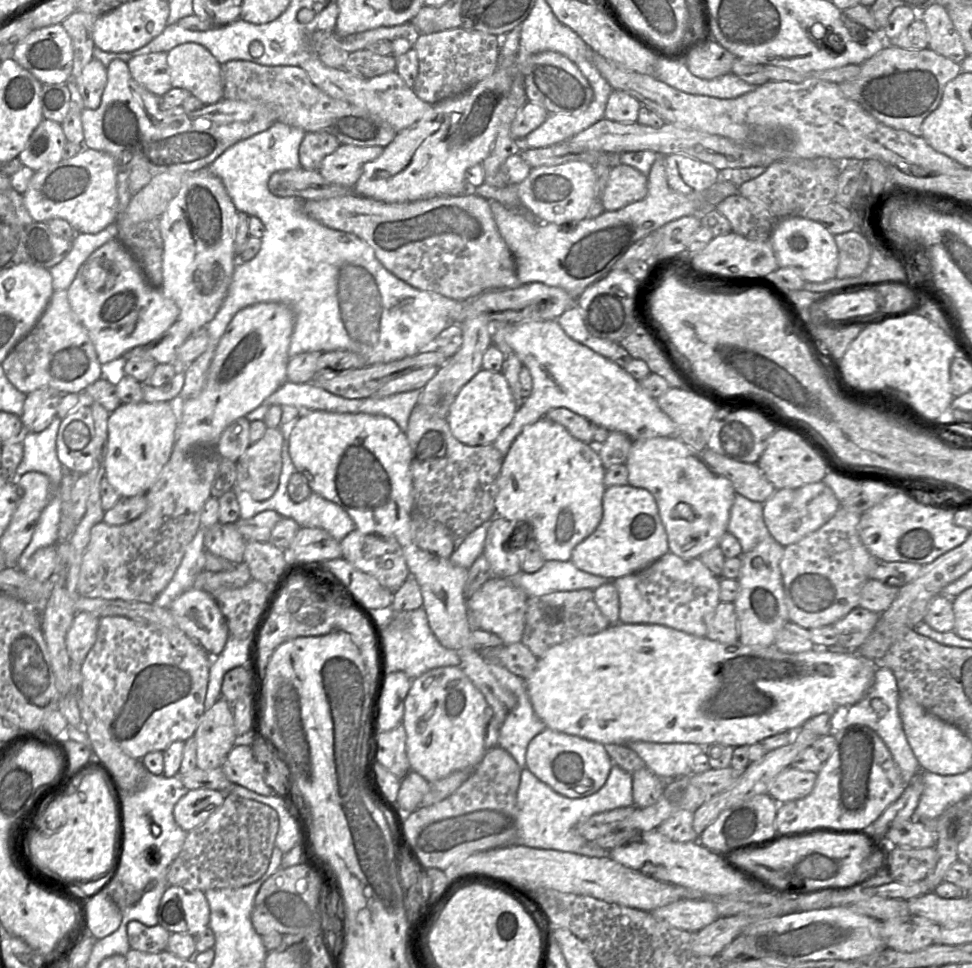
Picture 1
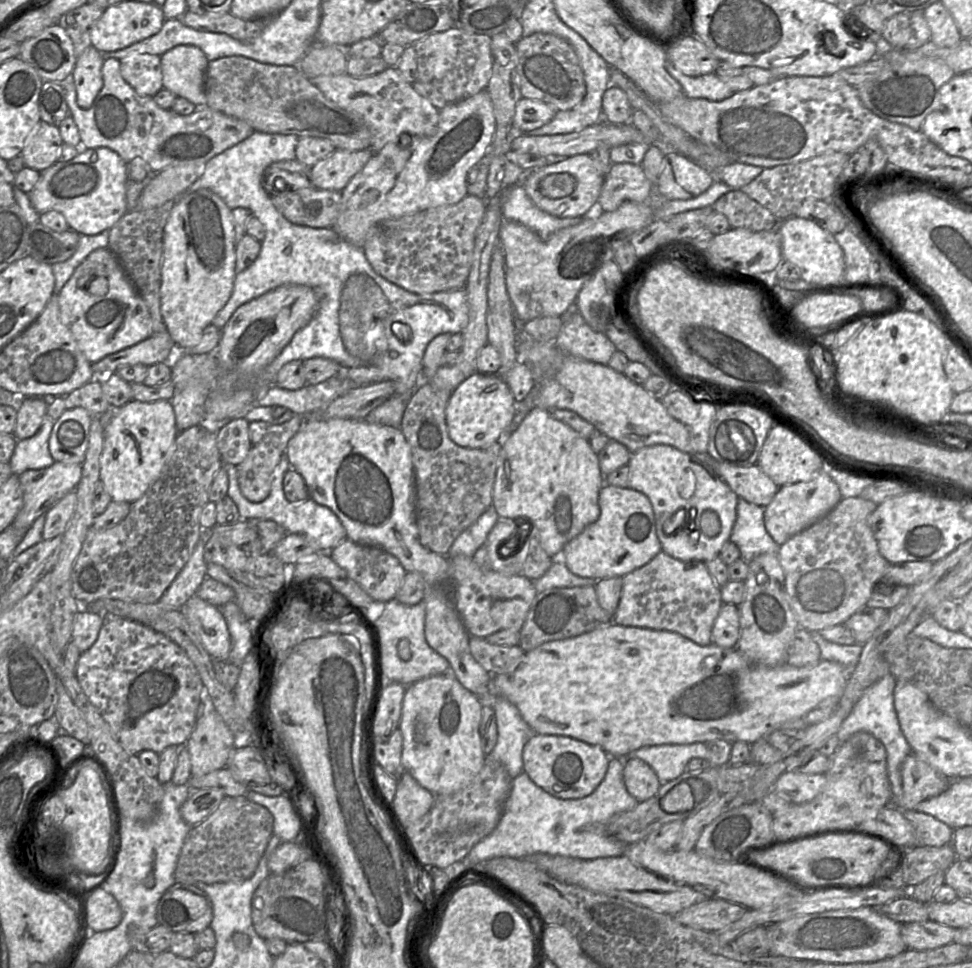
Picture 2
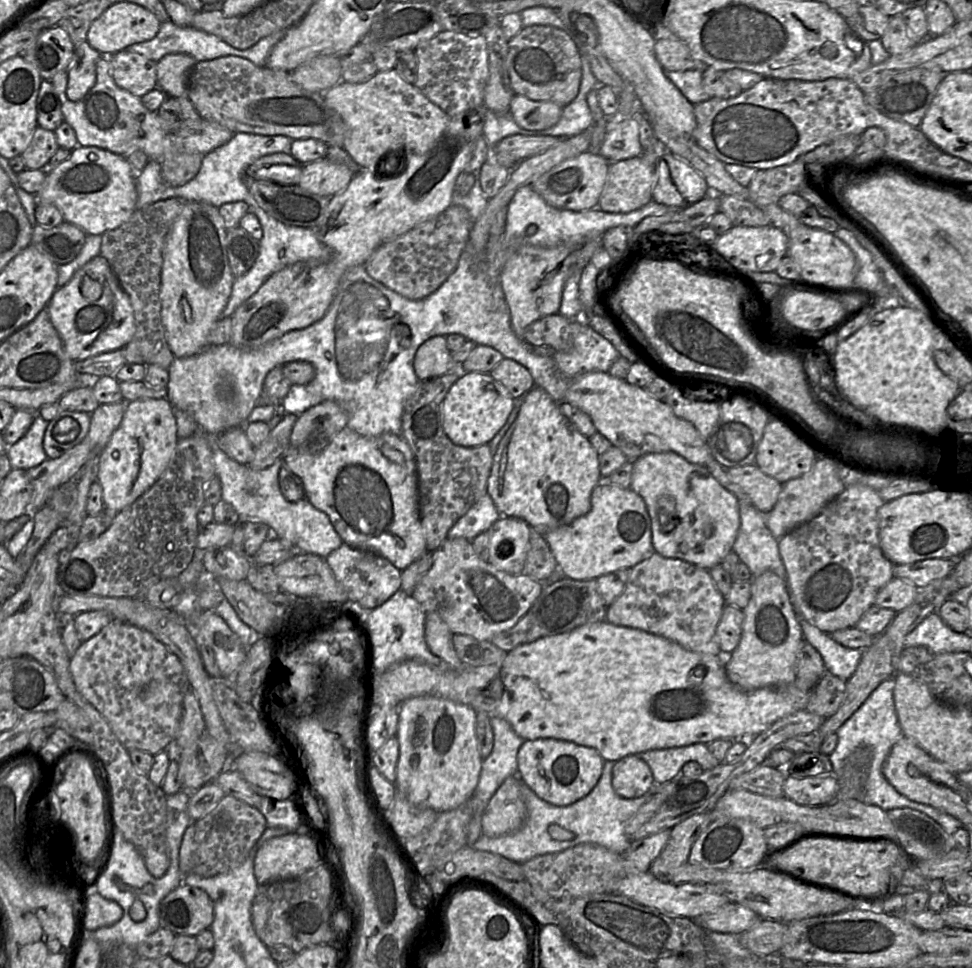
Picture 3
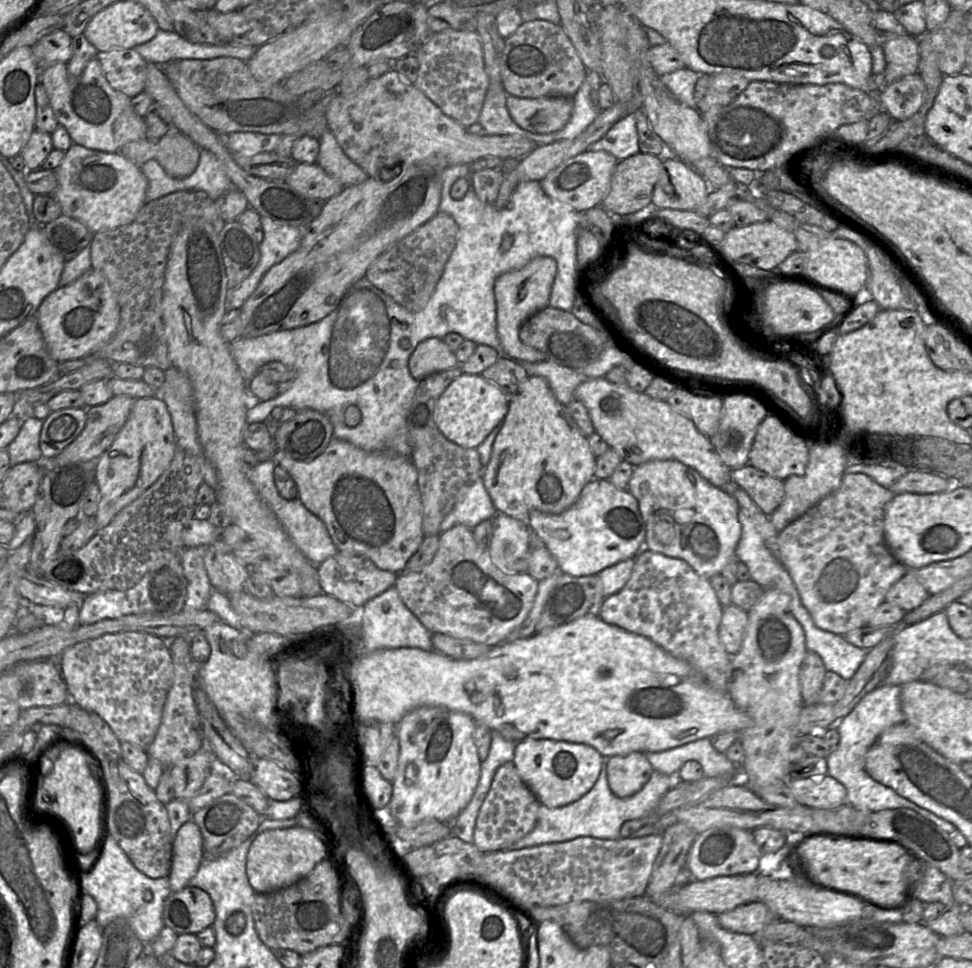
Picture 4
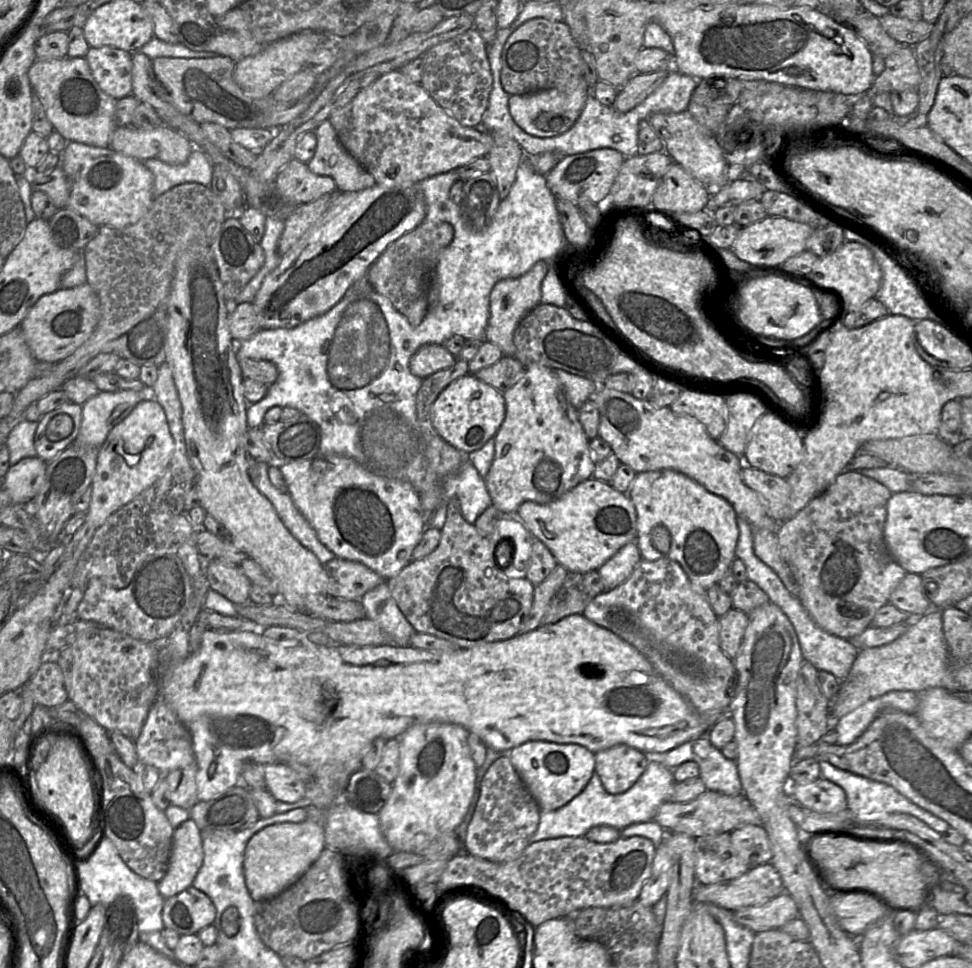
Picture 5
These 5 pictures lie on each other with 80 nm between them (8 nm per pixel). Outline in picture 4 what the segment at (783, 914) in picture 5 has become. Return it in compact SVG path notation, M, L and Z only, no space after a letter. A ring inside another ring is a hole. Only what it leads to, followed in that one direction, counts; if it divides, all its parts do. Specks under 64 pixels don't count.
M760 901L746 903L718 914L719 924L726 930L736 933L755 935L777 918L773 912Z

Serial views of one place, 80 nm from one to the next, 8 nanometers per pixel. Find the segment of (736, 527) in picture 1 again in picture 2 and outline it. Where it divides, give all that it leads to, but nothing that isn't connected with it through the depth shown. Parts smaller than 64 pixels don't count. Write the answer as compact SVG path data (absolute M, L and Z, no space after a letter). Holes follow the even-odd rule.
M740 497L730 541L737 545L740 558L746 563L761 554L778 555L780 547L766 530L764 508Z

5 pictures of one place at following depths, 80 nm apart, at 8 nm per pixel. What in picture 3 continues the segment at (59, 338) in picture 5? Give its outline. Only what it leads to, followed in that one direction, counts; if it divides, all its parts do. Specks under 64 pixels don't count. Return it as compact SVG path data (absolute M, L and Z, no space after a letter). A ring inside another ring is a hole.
M100 255L78 269L66 285L57 288L47 307L50 321L74 361L121 349L136 331L129 296L108 261Z

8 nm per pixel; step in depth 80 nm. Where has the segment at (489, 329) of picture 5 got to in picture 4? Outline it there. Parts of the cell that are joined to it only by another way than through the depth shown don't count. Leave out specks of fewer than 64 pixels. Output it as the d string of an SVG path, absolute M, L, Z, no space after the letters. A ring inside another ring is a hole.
M539 256L518 270L502 274L495 281L497 335L504 355L514 361L540 362L547 360L547 355L544 352L521 342L519 330L529 317L548 306L556 272L557 262L555 259L548 256Z

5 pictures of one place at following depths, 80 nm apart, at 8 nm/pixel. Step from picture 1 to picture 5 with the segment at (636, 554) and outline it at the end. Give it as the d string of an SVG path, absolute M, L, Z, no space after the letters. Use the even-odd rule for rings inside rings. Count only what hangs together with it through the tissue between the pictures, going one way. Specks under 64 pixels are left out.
M593 477L555 501L546 504L525 501L515 516L549 549L558 565L573 573L598 570L621 547L636 540L637 535L636 511L628 494Z

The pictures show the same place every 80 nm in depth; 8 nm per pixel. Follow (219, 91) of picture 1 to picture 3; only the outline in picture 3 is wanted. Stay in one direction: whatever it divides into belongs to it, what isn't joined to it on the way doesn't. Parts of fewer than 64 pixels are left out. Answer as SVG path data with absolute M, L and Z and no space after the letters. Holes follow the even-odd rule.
M173 53L157 62L156 73L158 87L168 97L187 97L190 73L196 60L189 54Z

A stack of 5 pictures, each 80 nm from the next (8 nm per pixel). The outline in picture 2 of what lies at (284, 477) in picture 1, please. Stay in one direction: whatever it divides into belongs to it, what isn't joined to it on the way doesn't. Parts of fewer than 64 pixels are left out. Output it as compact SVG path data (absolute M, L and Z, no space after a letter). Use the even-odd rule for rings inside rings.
M286 449L283 451L280 461L273 471L270 493L262 502L251 502L242 494L235 465L223 464L223 467L229 479L227 496L235 502L241 520L272 520L282 526L287 534L303 535L313 548L321 552L331 551L336 545L346 539L345 528L331 509L316 503L310 497L297 502L290 502L286 499L283 491L283 478L289 470L289 459Z

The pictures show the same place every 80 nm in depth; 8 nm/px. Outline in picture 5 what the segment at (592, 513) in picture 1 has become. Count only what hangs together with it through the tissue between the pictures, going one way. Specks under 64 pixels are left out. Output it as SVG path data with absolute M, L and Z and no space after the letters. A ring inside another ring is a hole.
M531 364L525 367L523 376L507 391L503 393L505 400L505 418L497 433L495 434L495 453L492 464L484 478L492 505L494 505L503 516L515 516L518 507L525 501L533 501L539 504L546 504L560 498L564 493L574 488L579 483L593 477L595 468L594 456L589 447L589 440L578 419L578 410L569 401L563 385L559 381L555 370L540 364Z

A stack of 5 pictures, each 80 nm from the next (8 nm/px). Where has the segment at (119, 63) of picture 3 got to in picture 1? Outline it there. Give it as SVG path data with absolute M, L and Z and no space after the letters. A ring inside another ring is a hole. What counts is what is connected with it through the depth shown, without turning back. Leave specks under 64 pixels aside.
M166 52L136 56L127 65L133 79L156 96L162 97L173 88Z

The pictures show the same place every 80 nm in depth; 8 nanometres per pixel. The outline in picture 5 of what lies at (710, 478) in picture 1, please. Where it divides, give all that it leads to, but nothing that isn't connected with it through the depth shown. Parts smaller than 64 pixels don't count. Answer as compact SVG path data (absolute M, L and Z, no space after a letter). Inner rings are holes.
M666 469L636 473L629 489L637 516L636 544L642 559L656 561L668 557L680 564L690 582L703 592L718 584L731 569L739 537L738 516L723 497L709 492L686 475ZM655 526L665 526L671 535L668 553L659 552L652 543Z

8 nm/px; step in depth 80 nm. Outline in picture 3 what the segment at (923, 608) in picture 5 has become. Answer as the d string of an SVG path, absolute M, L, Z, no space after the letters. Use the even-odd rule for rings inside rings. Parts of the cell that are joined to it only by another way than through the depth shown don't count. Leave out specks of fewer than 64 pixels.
M893 577L884 585L875 597L875 604L900 612L911 605L919 589L912 583L898 577Z

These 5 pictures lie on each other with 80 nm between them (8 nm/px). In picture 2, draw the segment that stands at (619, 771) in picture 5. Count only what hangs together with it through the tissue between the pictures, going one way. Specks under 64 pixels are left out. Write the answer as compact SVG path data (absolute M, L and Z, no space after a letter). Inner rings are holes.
M635 756L624 759L623 780L628 793L638 802L653 797L662 784L655 771Z

